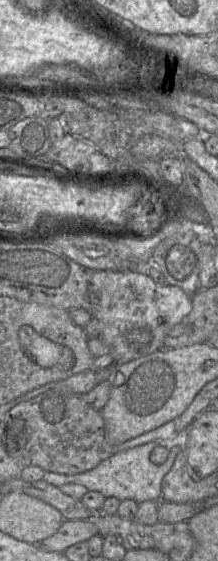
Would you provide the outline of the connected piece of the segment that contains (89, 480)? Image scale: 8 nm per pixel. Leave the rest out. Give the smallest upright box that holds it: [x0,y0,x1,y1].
[43,430,187,503]

